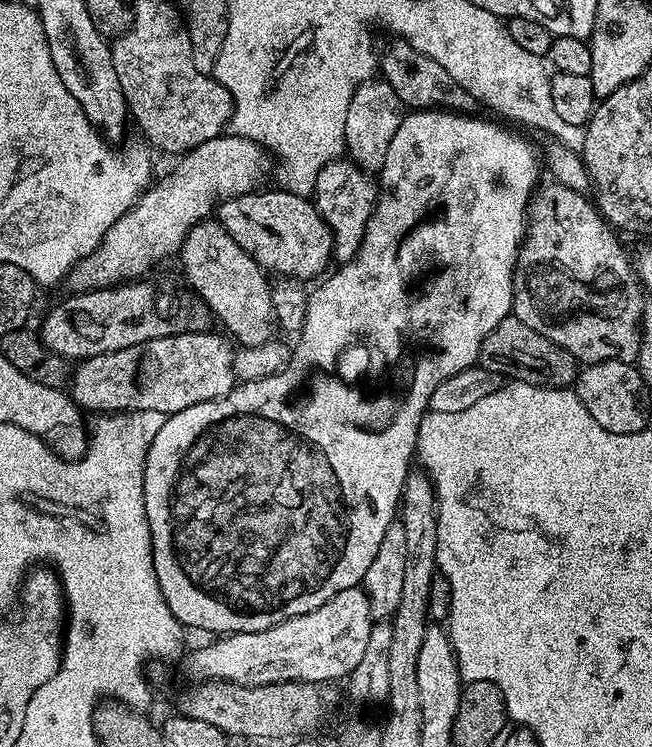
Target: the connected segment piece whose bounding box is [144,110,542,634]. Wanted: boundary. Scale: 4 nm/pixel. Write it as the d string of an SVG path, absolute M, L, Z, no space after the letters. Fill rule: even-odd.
M412 110L405 115L402 126L398 126L394 138L390 141L390 150L386 150L386 162L378 170L378 195L376 198L376 205L372 211L371 218L368 219L368 225L364 231L364 237L360 243L360 249L357 250L356 256L353 260L349 260L340 266L340 270L333 274L324 285L321 286L320 292L312 292L308 298L308 320L328 320L333 316L336 320L352 320L352 329L349 332L340 332L336 336L337 352L327 352L326 349L320 348L316 352L316 360L322 367L328 368L329 376L320 376L312 385L309 386L305 392L299 392L300 380L296 376L288 376L289 374L277 374L275 376L267 376L261 380L245 380L237 383L235 388L231 388L227 394L217 400L207 400L206 402L198 402L198 406L190 406L181 412L175 412L173 416L167 417L162 426L162 430L158 430L158 434L154 434L154 442L150 442L150 450L148 457L144 463L144 505L146 506L146 518L150 526L150 534L152 535L152 561L154 562L154 574L158 578L158 586L162 590L162 598L166 598L166 606L170 606L170 614L174 614L174 618L178 623L184 625L185 629L192 630L192 628L201 628L204 632L216 632L212 634L231 634L234 632L265 632L268 628L274 627L275 624L280 624L283 620L289 620L295 616L306 614L310 610L314 610L318 606L322 606L330 598L334 598L334 594L338 594L342 590L350 590L357 587L363 581L366 570L370 570L370 562L374 562L374 554L378 554L378 545L382 543L382 537L386 534L386 526L390 526L397 519L398 509L402 503L404 495L404 483L408 477L408 473L414 464L414 457L416 456L416 440L418 438L418 430L420 423L424 417L424 413L429 411L428 399L430 394L434 394L434 386L438 386L438 382L446 382L446 378L450 378L454 374L458 374L462 370L473 367L479 361L480 351L482 350L482 342L486 342L486 338L490 334L490 330L494 330L494 326L498 326L498 322L502 322L512 311L512 275L516 273L516 257L519 256L521 247L524 243L526 235L526 221L528 218L528 202L532 199L534 189L537 187L538 181L541 179L540 168L542 172L542 160L532 149L532 144L528 140L523 140L516 132L511 132L508 128L503 128L500 124L491 124L488 120L479 120L479 115L465 114L463 112L445 112L443 110ZM368 368L372 372L376 372L376 381L369 386L368 392L364 388L360 388L368 380Z

